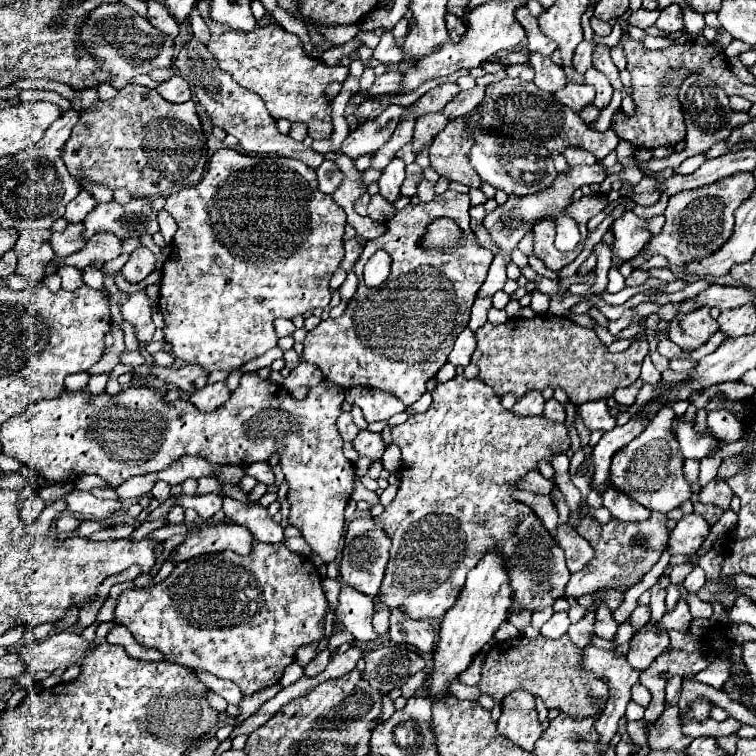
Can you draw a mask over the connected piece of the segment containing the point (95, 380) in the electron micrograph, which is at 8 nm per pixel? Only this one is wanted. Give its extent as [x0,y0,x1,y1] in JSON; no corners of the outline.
[87,373,110,394]

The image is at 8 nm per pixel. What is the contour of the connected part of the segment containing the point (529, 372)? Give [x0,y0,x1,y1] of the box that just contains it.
[471,316,649,406]

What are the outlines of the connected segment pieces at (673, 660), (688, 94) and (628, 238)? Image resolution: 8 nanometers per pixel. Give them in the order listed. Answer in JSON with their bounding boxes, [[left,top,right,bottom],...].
[[641,650,709,722],[679,74,751,158],[611,210,651,266]]

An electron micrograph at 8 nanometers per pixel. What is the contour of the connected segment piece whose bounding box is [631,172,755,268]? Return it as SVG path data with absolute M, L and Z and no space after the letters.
M739 172L729 178L723 178L719 182L701 186L697 190L685 190L669 198L667 210L665 210L665 226L663 230L647 244L647 250L643 252L643 258L633 258L631 264L637 268L645 264L647 258L653 254L661 254L669 260L673 266L685 266L691 260L705 258L719 250L733 232L733 212L753 194L755 190L755 178L751 172Z

